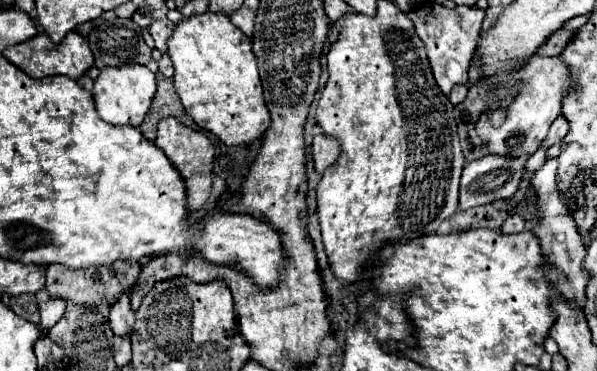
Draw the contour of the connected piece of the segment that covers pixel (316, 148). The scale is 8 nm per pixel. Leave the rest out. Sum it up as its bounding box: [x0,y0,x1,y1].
[312,134,342,174]

